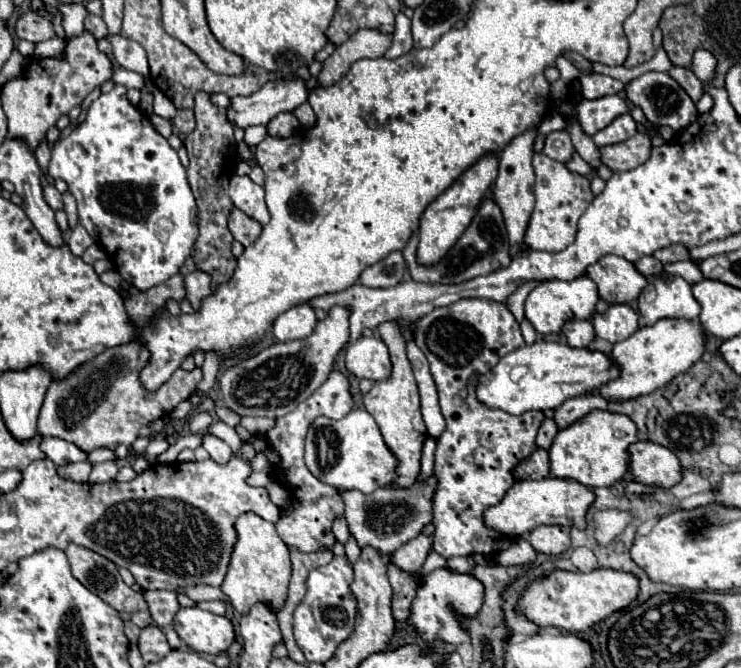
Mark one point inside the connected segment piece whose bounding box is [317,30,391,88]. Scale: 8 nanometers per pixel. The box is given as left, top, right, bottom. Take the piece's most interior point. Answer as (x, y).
(366, 43)

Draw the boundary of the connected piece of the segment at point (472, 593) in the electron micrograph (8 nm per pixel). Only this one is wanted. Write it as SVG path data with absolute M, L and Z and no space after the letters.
M451 568L433 570L427 574L423 582L417 586L417 596L409 608L407 624L419 632L423 642L433 642L435 638L447 640L451 644L463 644L471 640L469 630L465 628L465 620L473 618L483 606L483 584L471 576Z

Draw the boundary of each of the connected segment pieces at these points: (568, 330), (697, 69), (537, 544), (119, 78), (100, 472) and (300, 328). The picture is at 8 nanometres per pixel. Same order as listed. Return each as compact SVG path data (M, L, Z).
M573 320L563 326L563 334L567 336L567 344L573 348L589 348L595 340L595 330L591 320Z
M697 50L693 56L693 72L695 74L713 74L713 66L717 64L717 60L713 58L713 54L709 54L707 50Z
M539 526L527 534L529 544L547 556L559 556L569 548L569 528L565 526Z
M115 64L113 80L115 80L115 84L121 84L125 88L137 88L137 90L141 90L143 88L143 82L145 82L145 78L141 74L129 72L129 70L125 70L125 68L117 66L117 64Z
M129 448L129 454L125 458L115 458L115 460L103 462L103 464L95 464L91 470L89 482L91 484L93 482L111 482L121 466L133 466L135 464L135 456L137 456L137 452L133 448Z
M299 304L275 318L273 334L283 342L307 338L313 332L315 324L317 324L317 318L313 308L309 304Z

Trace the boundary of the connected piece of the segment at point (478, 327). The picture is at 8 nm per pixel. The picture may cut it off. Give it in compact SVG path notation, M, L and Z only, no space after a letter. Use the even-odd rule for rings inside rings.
M463 298L451 306L435 308L421 316L415 328L415 344L431 364L441 414L447 422L443 434L437 438L433 470L439 478L437 494L433 496L433 550L445 558L473 554L497 558L497 554L507 550L515 538L487 528L483 512L501 502L507 490L517 482L513 472L537 450L535 436L545 414L541 410L525 412L521 416L511 416L503 410L471 414L465 398L469 380L475 374L487 374L505 354L525 344L519 324L505 304Z

